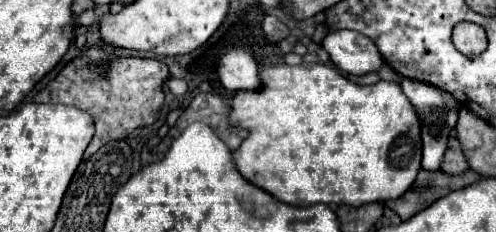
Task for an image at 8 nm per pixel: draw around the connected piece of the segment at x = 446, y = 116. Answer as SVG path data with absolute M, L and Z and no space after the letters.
M403 78L401 88L417 108L421 118L423 168L429 172L437 172L441 170L441 162L447 150L449 130L457 124L457 112L445 108L441 90L435 86Z

